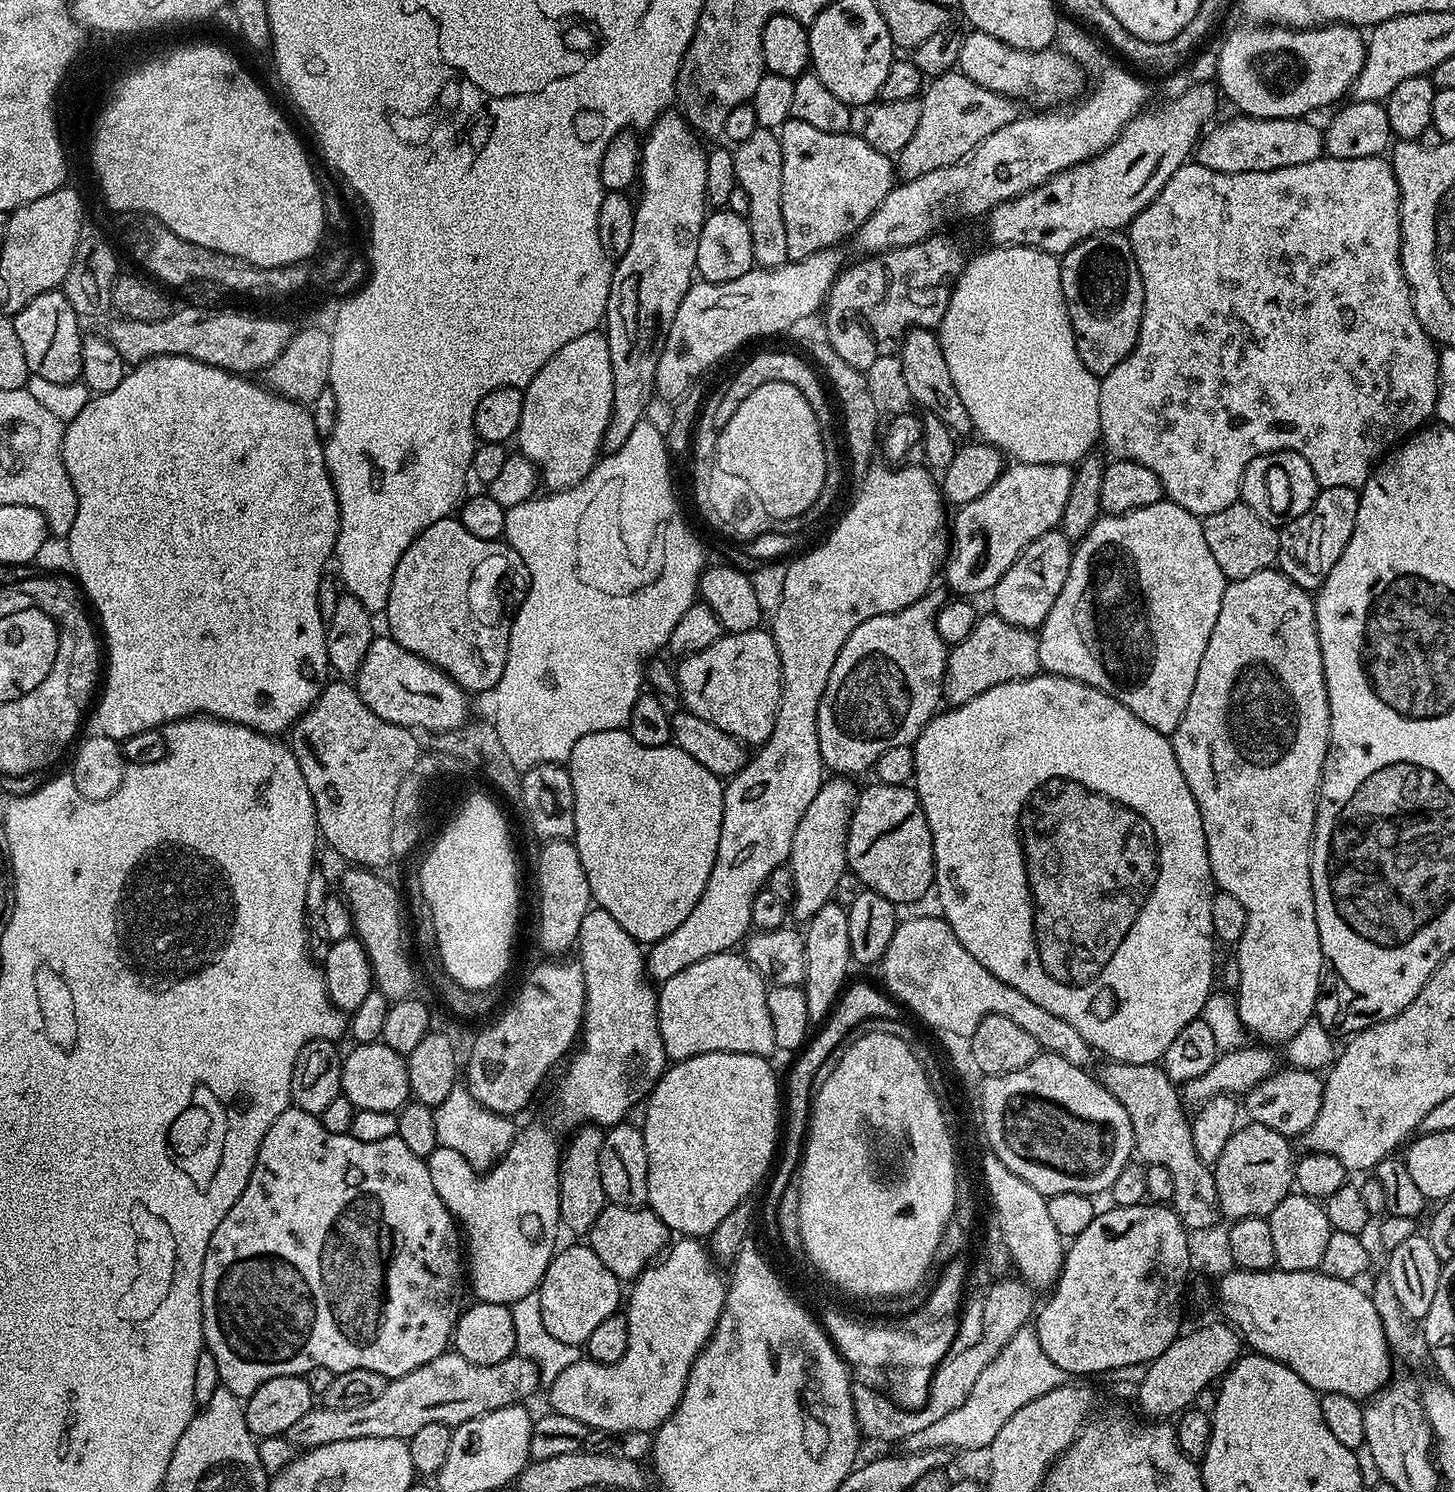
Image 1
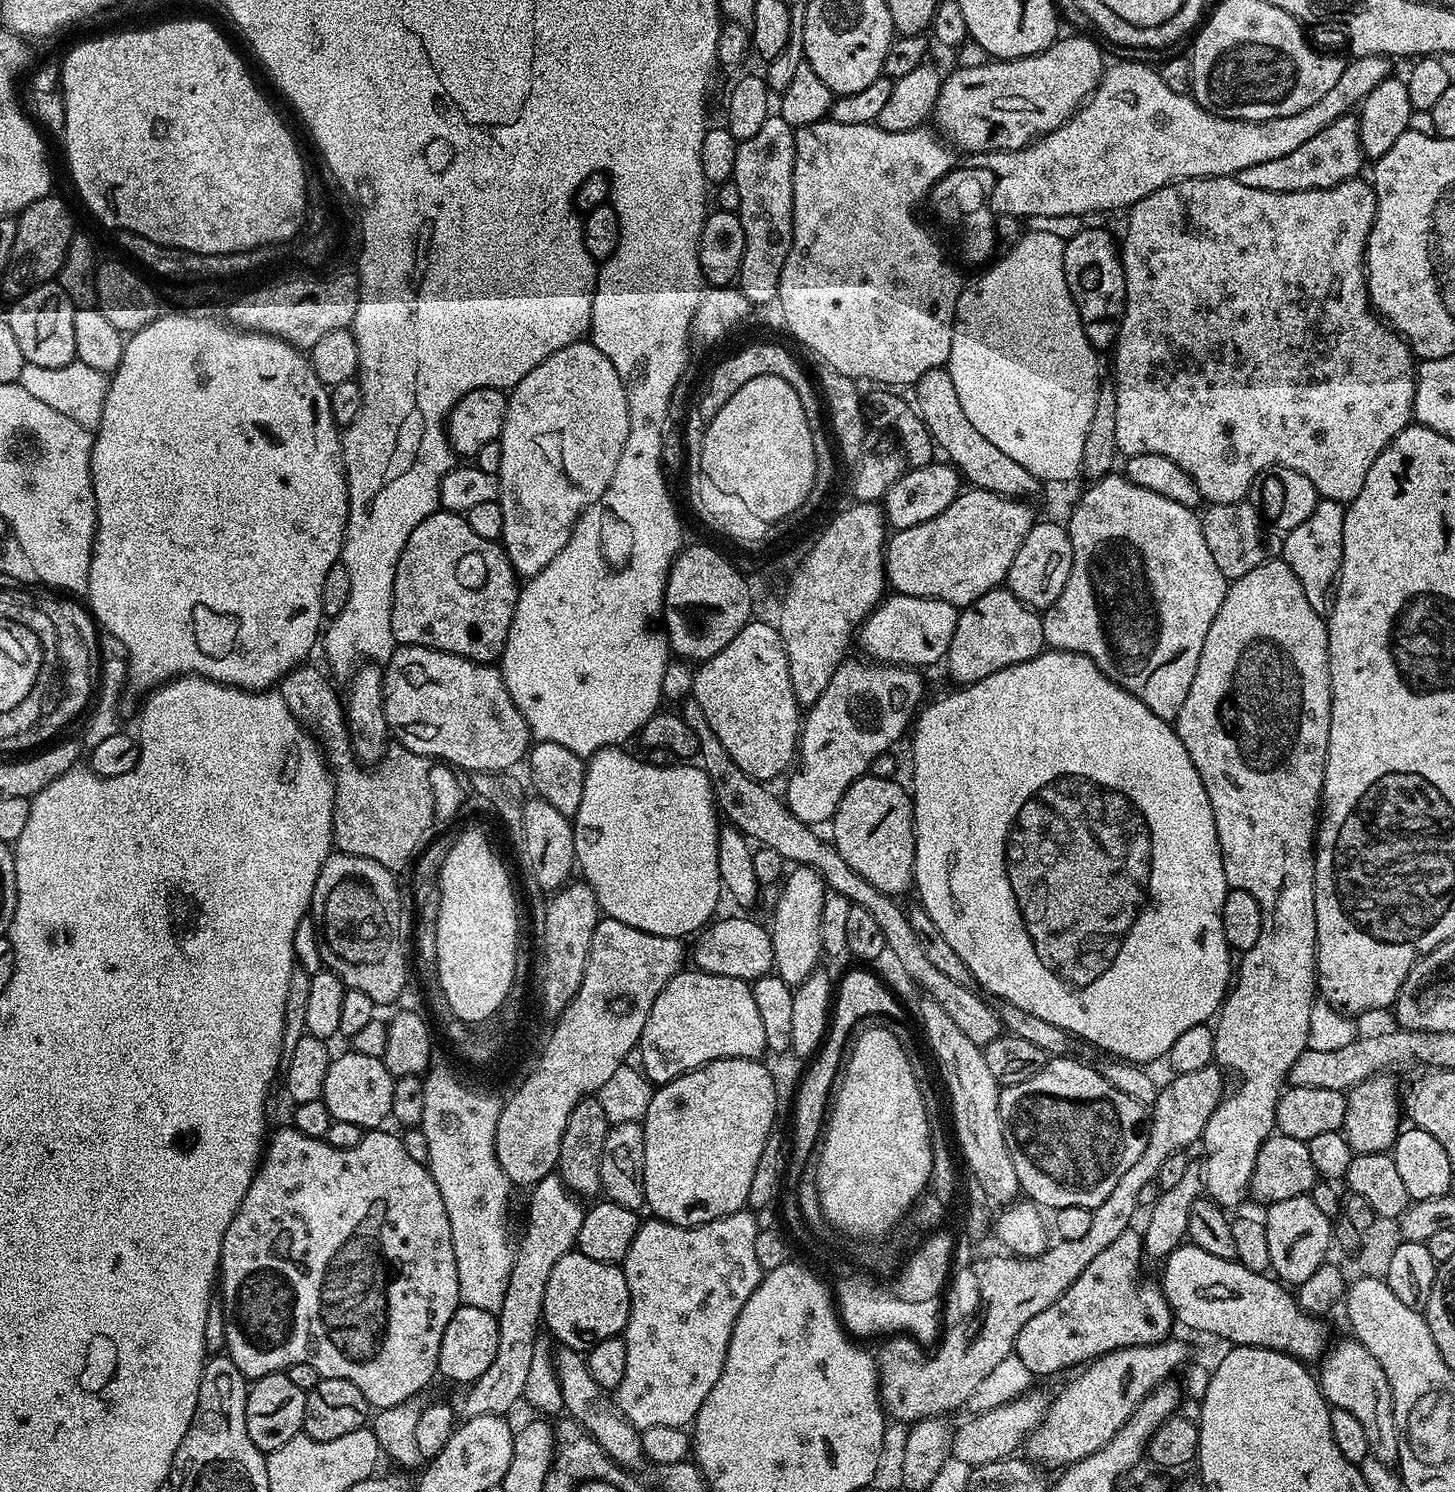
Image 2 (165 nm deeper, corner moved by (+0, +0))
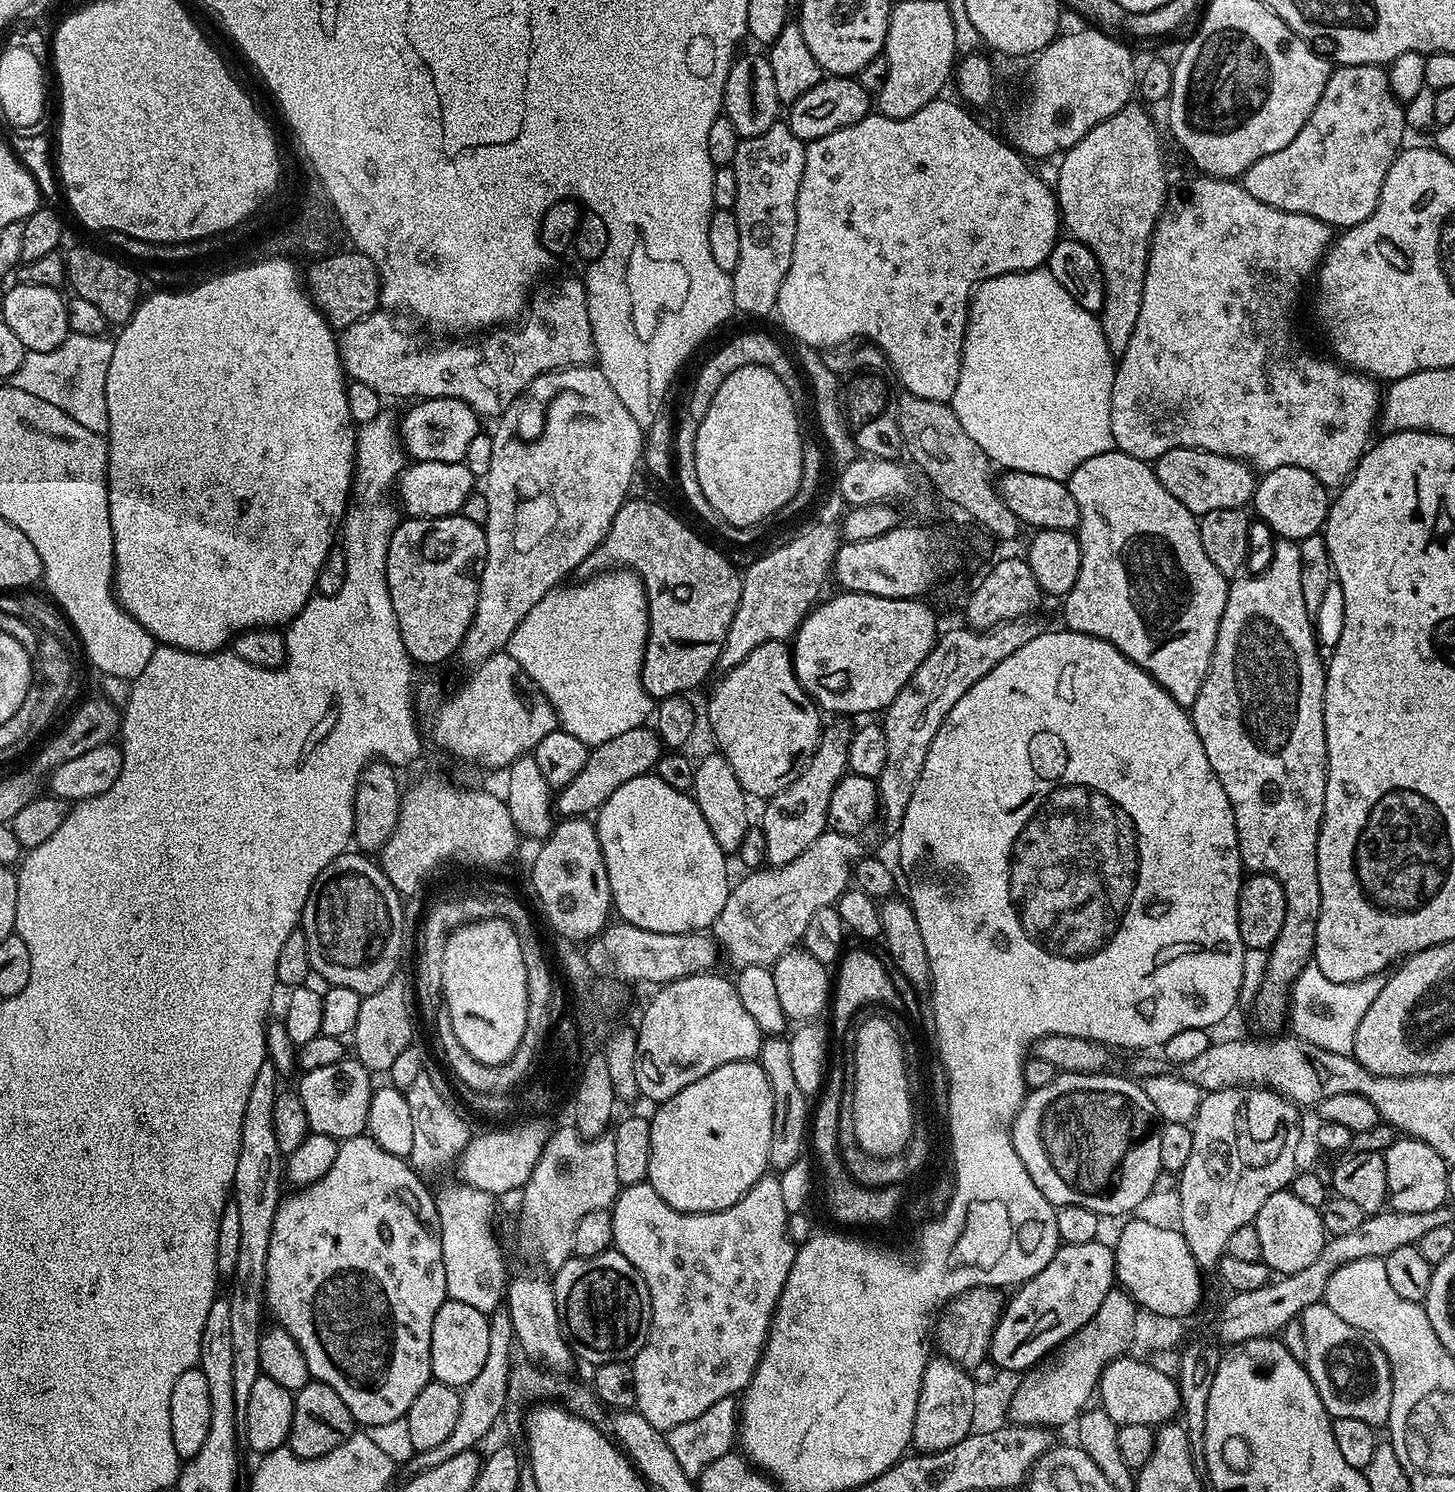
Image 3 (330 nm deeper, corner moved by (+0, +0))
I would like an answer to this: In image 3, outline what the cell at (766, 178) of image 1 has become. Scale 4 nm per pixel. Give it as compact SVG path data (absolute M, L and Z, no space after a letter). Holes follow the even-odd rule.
M777 122L757 136L745 136L738 146L738 154L734 154L730 167L734 170L734 178L738 182L738 198L734 202L731 211L736 213L738 218L738 235L739 235L739 253L738 266L730 274L732 277L732 293L736 303L736 312L742 314L745 312L748 316L772 316L776 310L778 302L778 290L782 290L782 278L786 278L786 270L790 270L790 258L794 258L794 230L798 230L798 190L802 186L802 174L806 166L806 154L804 149L805 141L799 140L795 134L788 128L787 123Z

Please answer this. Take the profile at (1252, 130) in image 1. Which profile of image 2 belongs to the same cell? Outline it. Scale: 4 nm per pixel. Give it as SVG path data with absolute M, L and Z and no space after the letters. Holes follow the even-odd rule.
M1349 114L1330 122L1326 130L1314 134L1310 142L1286 154L1286 158L1274 158L1274 162L1258 162L1258 166L1246 166L1246 170L1236 173L1234 179L1242 182L1242 186L1254 186L1254 190L1275 192L1332 188L1344 180L1359 177L1363 164L1366 164L1366 157L1360 148L1360 121L1355 115Z

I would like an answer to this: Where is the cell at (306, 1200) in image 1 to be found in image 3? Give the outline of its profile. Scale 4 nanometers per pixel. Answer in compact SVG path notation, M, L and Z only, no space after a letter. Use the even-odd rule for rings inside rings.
M365 1134L363 1136L355 1136L349 1140L343 1141L338 1150L338 1158L334 1158L334 1166L330 1166L330 1170L326 1170L326 1174L322 1174L322 1178L318 1178L318 1182L303 1185L293 1196L285 1195L277 1206L277 1214L274 1218L273 1233L270 1236L269 1258L266 1260L266 1280L265 1294L266 1308L269 1313L276 1315L275 1323L279 1327L284 1328L294 1338L294 1342L298 1342L298 1346L302 1350L302 1354L308 1363L308 1374L311 1379L320 1380L326 1386L330 1386L334 1390L338 1390L338 1398L342 1398L342 1402L346 1402L346 1410L350 1410L350 1414L355 1418L357 1425L364 1426L369 1424L372 1428L380 1428L383 1424L392 1424L403 1421L410 1410L410 1402L414 1402L414 1398L418 1398L418 1393L432 1380L432 1363L430 1362L430 1330L434 1326L434 1314L438 1314L438 1310L443 1306L445 1300L448 1299L448 1291L446 1290L446 1266L442 1262L442 1238L440 1237L440 1219L438 1218L438 1210L436 1209L437 1197L432 1196L432 1192L426 1185L420 1181L421 1173L405 1157L390 1154L390 1150L384 1150L378 1142L374 1142L371 1136Z

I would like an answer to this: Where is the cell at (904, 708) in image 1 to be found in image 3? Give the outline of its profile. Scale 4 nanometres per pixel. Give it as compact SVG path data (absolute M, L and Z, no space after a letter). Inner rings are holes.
M832 724L823 729L820 745L812 756L812 761L790 782L786 790L771 797L764 808L762 827L766 834L767 863L779 866L786 862L794 862L814 838L818 838L829 827L828 807L830 794L834 794L834 786L848 772L848 743L853 729L844 724Z

